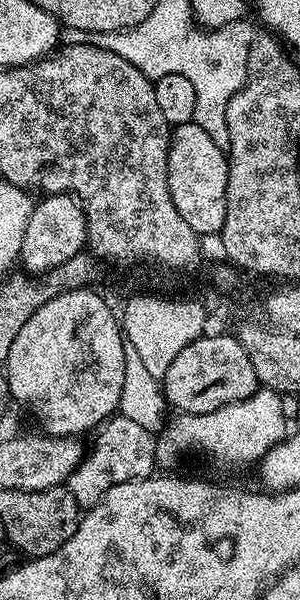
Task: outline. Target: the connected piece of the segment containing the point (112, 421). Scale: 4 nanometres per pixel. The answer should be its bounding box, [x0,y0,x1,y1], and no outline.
[66,414,157,509]

